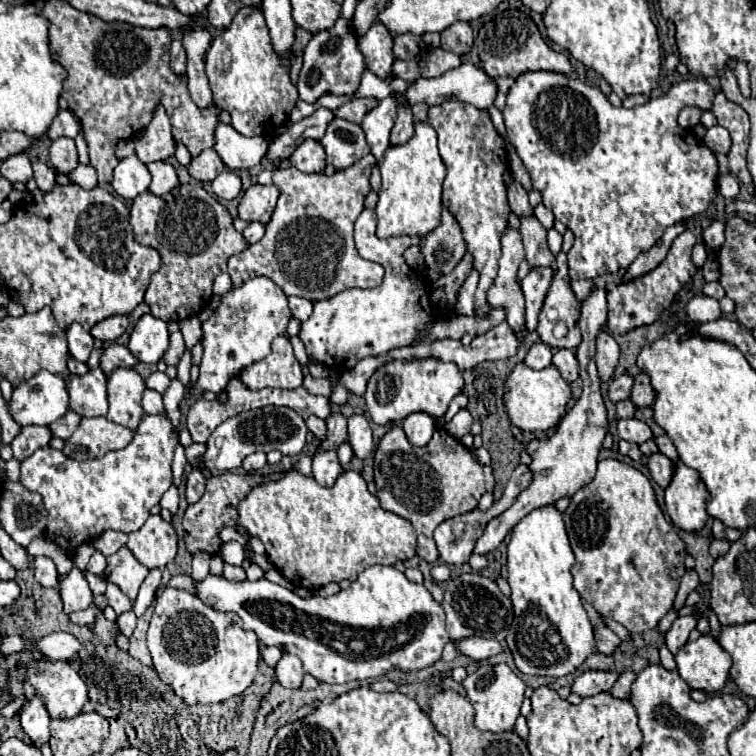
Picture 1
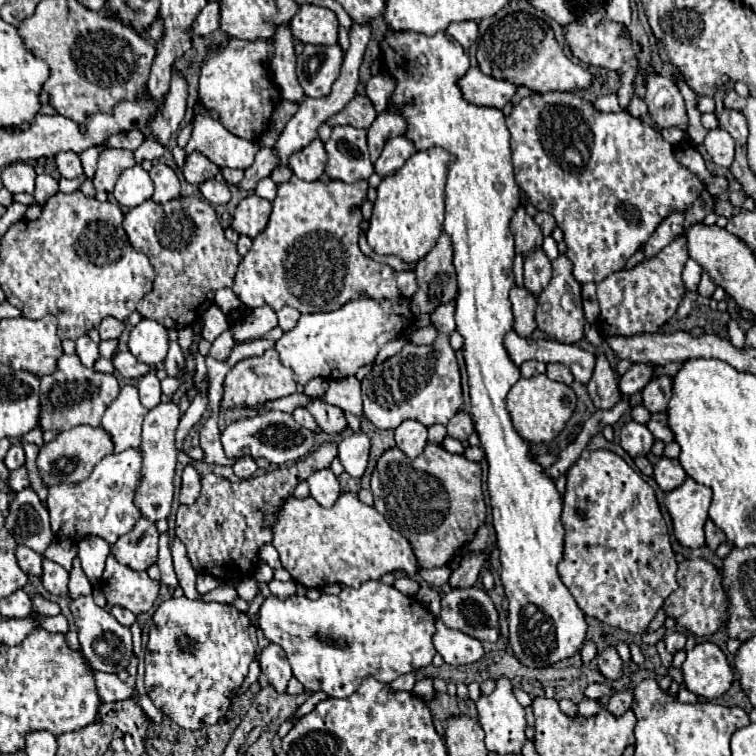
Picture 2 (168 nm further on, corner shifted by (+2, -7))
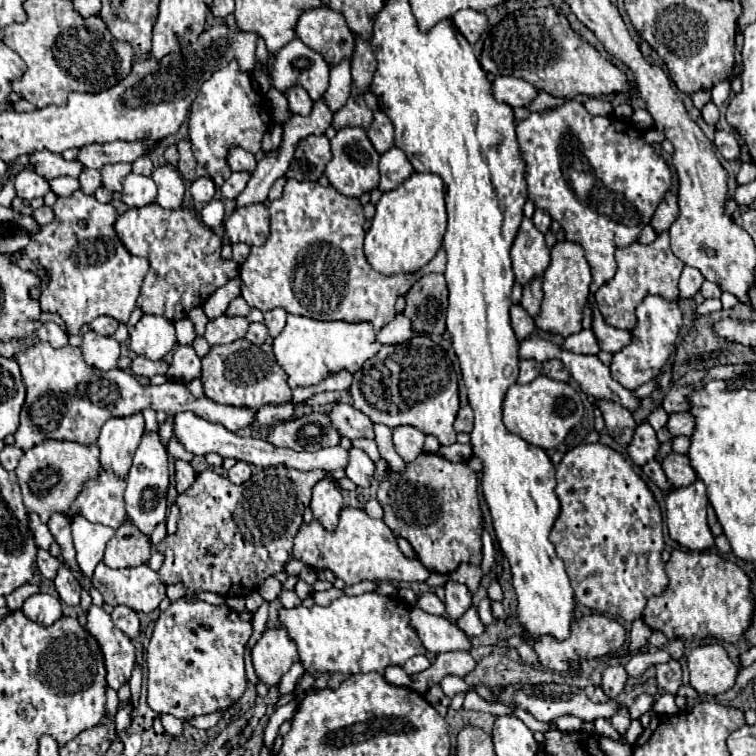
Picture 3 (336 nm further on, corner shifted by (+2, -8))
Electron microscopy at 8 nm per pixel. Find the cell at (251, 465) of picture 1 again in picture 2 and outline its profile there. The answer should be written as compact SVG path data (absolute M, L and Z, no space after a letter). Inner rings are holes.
M242 458L242 460L234 462L232 468L234 468L234 474L238 478L242 478L242 480L246 480L246 478L250 478L250 476L254 476L258 472L258 466L256 466L256 462L252 458Z

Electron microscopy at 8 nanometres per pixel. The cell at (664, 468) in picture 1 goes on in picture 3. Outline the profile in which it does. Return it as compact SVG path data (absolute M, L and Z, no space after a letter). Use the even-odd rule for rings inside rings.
M670 453L664 461L662 461L662 471L668 477L668 483L672 489L678 487L686 487L690 483L696 481L694 469L690 467L690 461L686 459L686 455L678 455L678 453Z

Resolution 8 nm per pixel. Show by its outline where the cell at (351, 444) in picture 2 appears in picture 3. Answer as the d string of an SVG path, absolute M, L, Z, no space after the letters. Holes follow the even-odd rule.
M350 447L348 449L346 477L352 479L358 487L368 487L372 475L374 475L374 463L372 463L372 459L362 449Z

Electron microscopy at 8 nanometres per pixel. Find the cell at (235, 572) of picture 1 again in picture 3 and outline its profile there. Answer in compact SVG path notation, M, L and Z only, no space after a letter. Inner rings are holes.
M268 577L266 581L262 581L262 583L258 585L258 593L262 595L262 599L264 599L264 601L272 601L272 599L276 599L276 597L278 597L280 587L282 587L282 585L280 585L274 577Z

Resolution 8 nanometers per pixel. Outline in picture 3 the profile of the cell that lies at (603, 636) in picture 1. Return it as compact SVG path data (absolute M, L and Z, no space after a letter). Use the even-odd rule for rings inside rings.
M620 663L606 667L604 673L602 673L602 689L604 689L604 693L608 697L616 697L624 689L626 679L628 679L628 673Z

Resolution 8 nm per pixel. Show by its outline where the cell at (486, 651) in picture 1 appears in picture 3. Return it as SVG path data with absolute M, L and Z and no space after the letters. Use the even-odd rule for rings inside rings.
M412 607L410 623L414 623L422 645L434 655L448 651L472 651L472 643L466 637L466 633L446 617L436 617L418 607Z

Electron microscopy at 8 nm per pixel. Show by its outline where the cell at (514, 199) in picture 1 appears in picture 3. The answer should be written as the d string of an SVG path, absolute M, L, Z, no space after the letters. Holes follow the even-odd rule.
M524 219L522 225L520 225L520 231L514 239L514 245L512 245L512 269L514 269L514 275L516 275L516 281L520 285L526 285L530 283L530 279L534 279L534 275L542 275L546 271L546 267L550 265L550 249L546 247L544 243L544 235L534 227L532 219Z

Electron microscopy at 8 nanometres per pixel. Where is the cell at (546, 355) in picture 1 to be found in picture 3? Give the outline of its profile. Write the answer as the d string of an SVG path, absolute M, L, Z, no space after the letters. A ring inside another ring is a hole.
M522 359L522 361L520 361L520 377L518 377L518 383L530 383L530 381L534 381L540 373L542 373L542 365L540 365L538 361Z

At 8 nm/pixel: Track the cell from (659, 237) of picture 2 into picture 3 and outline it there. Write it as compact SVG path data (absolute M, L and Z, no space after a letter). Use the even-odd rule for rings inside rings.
M672 191L666 193L666 199L658 205L658 211L654 213L654 219L652 219L652 227L654 231L660 235L662 231L668 231L670 225L678 219L678 199Z

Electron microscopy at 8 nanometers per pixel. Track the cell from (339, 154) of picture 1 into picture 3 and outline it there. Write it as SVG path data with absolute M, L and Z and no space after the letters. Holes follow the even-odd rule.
M344 127L330 141L332 145L332 161L326 165L326 177L330 185L334 185L342 195L360 197L366 191L372 191L378 185L378 153L372 147L366 131L360 127Z

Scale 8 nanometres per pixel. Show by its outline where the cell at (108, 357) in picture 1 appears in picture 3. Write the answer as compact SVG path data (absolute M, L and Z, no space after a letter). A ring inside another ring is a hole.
M134 357L130 363L130 371L140 377L152 377L158 373L164 375L168 371L168 363L166 361L150 361L146 357Z

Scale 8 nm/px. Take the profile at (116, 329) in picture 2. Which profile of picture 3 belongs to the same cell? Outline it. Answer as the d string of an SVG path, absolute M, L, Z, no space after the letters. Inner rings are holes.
M102 315L102 317L94 319L94 323L90 323L90 329L96 331L96 333L100 333L100 335L110 337L110 335L114 335L114 331L118 329L118 321L116 321L114 317L106 317L106 315Z

